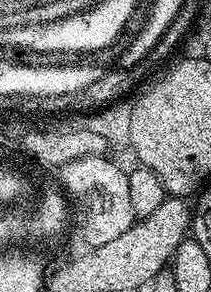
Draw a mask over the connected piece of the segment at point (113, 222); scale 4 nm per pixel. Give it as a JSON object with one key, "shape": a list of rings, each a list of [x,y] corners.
{"shape":[[[105,154],[84,155],[60,168],[61,187],[72,208],[72,227],[78,230],[81,246],[86,248],[115,240],[136,222],[128,197],[128,174],[113,158],[108,158]]]}

